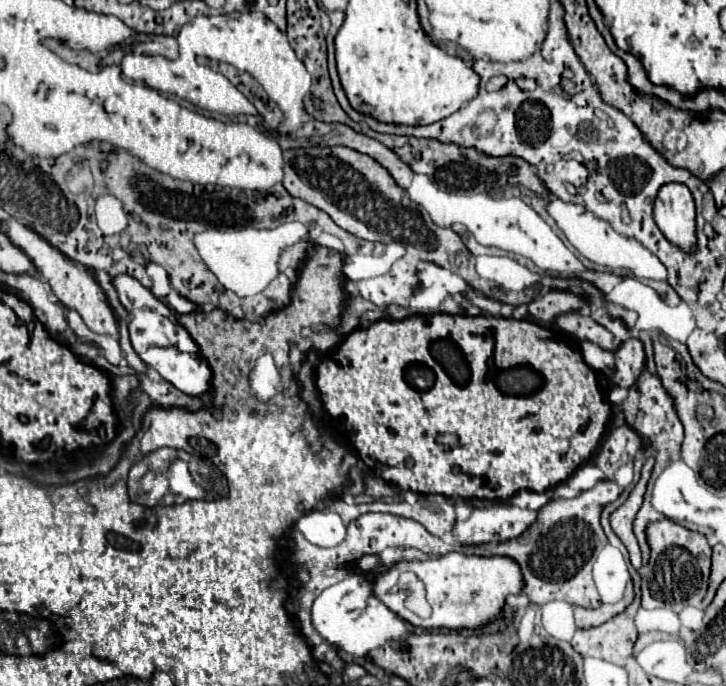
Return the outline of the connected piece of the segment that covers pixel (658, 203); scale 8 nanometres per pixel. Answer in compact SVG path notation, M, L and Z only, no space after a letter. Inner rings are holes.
M664 185L654 201L654 221L664 237L686 253L696 251L696 207L686 185Z

